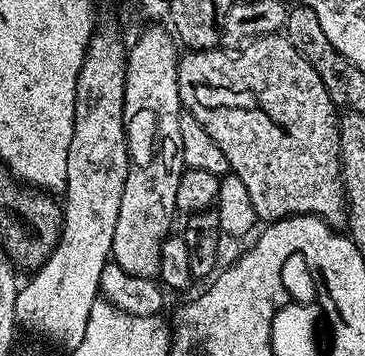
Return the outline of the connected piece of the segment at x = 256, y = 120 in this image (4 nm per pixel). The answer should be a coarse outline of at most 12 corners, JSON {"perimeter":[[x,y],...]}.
{"perimeter":[[281,33],[178,60],[263,223],[347,221],[339,107]]}

